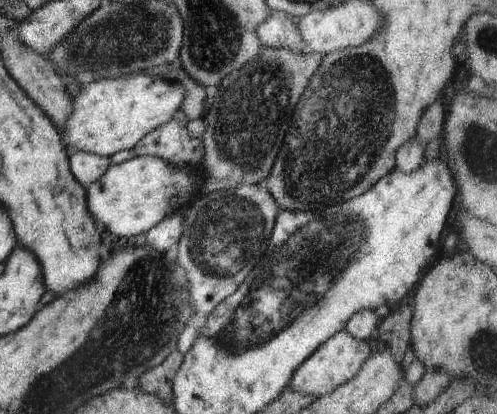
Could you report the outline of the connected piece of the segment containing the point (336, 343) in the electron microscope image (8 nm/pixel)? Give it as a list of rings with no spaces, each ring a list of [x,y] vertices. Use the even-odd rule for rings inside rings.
[[[341,330],[328,338],[294,371],[291,378],[292,384],[288,388],[314,397],[330,394],[336,387],[352,380],[369,356],[370,346],[367,346],[366,341],[354,338],[346,330]]]

